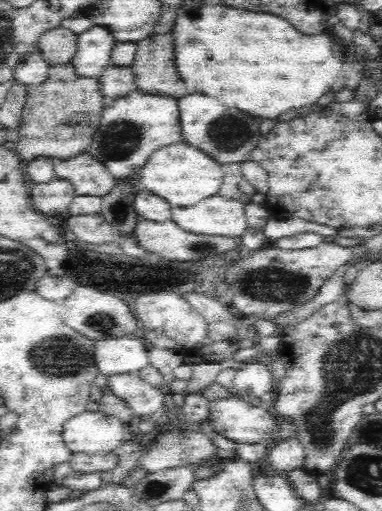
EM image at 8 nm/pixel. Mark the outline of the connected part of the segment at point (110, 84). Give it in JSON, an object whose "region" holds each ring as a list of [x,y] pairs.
{"region":[[[108,66],[97,78],[104,99],[111,102],[119,97],[138,91],[134,85],[134,74],[129,66]]]}

